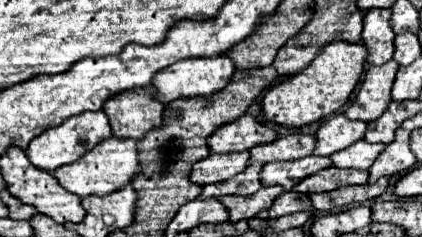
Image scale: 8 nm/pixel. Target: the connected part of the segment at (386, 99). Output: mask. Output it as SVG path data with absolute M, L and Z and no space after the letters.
M394 59L380 67L370 67L364 75L362 87L354 103L346 109L344 115L348 119L358 119L364 123L378 119L388 109L388 103L392 101L390 89L392 89L396 71L398 71L398 63Z

